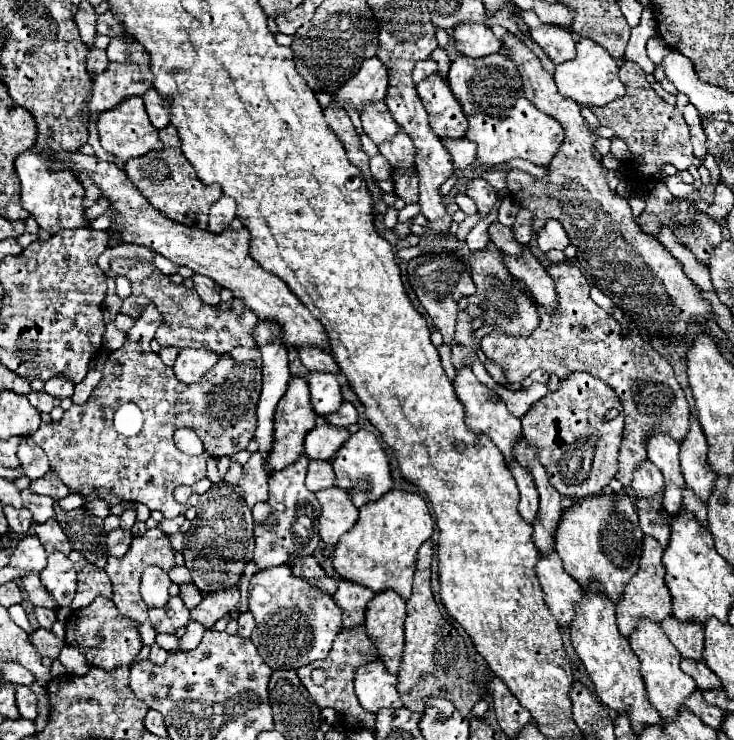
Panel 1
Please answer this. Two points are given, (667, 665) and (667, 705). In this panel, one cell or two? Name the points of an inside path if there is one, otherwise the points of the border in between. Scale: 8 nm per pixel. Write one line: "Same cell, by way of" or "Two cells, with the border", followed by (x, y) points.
Same cell, by way of (666, 685)

